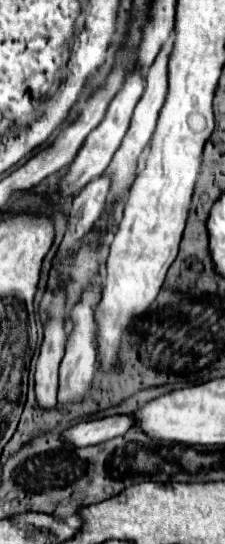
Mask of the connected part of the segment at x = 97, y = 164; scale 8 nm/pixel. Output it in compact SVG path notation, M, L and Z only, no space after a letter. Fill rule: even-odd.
M132 64L132 66L130 66L130 72L128 72L128 76L126 76L126 82L124 82L122 90L120 90L120 92L114 96L114 100L110 102L104 120L100 122L98 128L94 128L94 130L88 134L84 146L80 148L78 156L76 156L74 162L70 164L68 174L62 178L60 190L62 190L64 196L74 196L74 194L78 194L92 178L98 178L98 176L108 168L108 164L110 164L114 152L118 150L118 146L120 146L120 142L122 142L122 138L124 138L124 134L126 134L126 130L128 130L128 124L130 124L134 106L138 104L142 92L144 92L144 74Z

